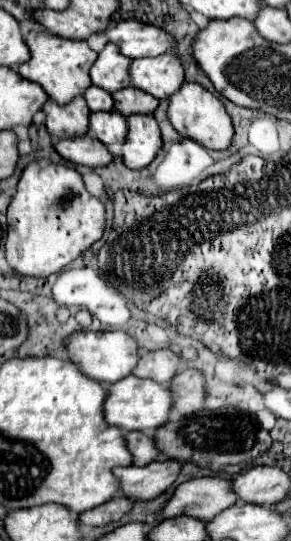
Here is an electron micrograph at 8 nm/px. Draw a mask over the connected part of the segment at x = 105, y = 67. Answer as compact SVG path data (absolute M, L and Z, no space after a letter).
M112 42L106 44L106 48L98 54L98 60L94 62L90 70L92 84L96 84L98 88L104 88L110 94L114 94L116 90L128 88L132 84L130 74L128 74L130 64L132 60L120 54L116 44Z

